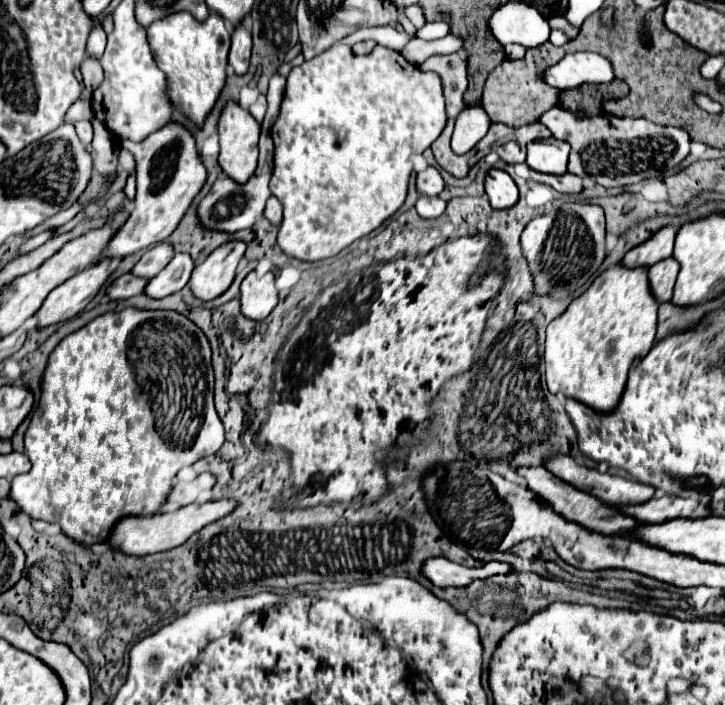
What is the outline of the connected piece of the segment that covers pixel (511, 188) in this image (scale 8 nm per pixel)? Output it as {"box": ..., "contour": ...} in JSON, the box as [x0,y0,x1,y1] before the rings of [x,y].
{"box":[485,168,519,210],"contour":[[[497,168],[487,172],[485,192],[487,192],[491,206],[497,210],[511,208],[519,198],[519,190],[517,190],[513,178],[505,170],[497,170]]]}

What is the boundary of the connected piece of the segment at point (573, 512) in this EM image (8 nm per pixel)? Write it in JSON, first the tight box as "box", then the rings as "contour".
{"box":[517,468,643,534],"contour":[[[519,468],[517,472],[527,478],[529,488],[533,492],[537,492],[555,512],[559,512],[567,520],[583,524],[585,528],[589,528],[593,532],[615,534],[615,532],[631,532],[631,528],[643,526],[643,522],[635,520],[633,516],[623,514],[621,510],[613,508],[611,504],[607,504],[607,502],[603,502],[603,500],[599,500],[599,498],[595,498],[591,494],[585,494],[583,490],[575,490],[573,484],[567,484],[565,480],[559,480],[557,476],[551,476],[551,472],[545,472],[545,468]]]}

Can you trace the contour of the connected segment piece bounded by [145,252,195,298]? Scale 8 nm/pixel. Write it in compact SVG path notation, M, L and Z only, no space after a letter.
M179 252L173 256L173 260L155 276L149 280L145 292L151 298L165 298L169 294L179 292L191 278L191 272L195 270L195 262L185 252Z

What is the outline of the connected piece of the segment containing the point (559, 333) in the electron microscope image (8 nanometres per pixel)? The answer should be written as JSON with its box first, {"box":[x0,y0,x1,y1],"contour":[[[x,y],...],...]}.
{"box":[543,262,659,412],"contour":[[[621,262],[613,264],[611,268],[601,272],[593,280],[593,284],[547,326],[543,360],[545,360],[545,380],[553,394],[561,392],[567,398],[575,398],[599,412],[609,412],[617,406],[635,356],[637,358],[645,356],[655,342],[659,302],[651,294],[647,272],[649,268],[623,268]]]}

